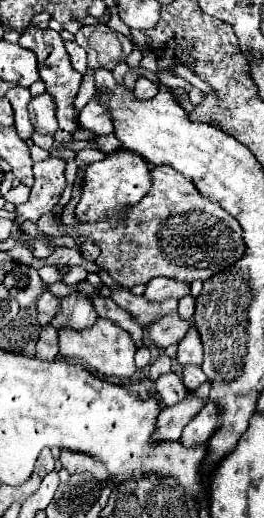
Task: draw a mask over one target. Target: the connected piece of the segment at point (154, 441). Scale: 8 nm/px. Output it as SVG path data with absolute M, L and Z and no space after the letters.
M187 393L173 407L165 407L157 417L157 429L151 437L151 445L159 445L161 441L179 441L183 427L195 417L195 413L207 403L207 399L199 399L195 393Z

